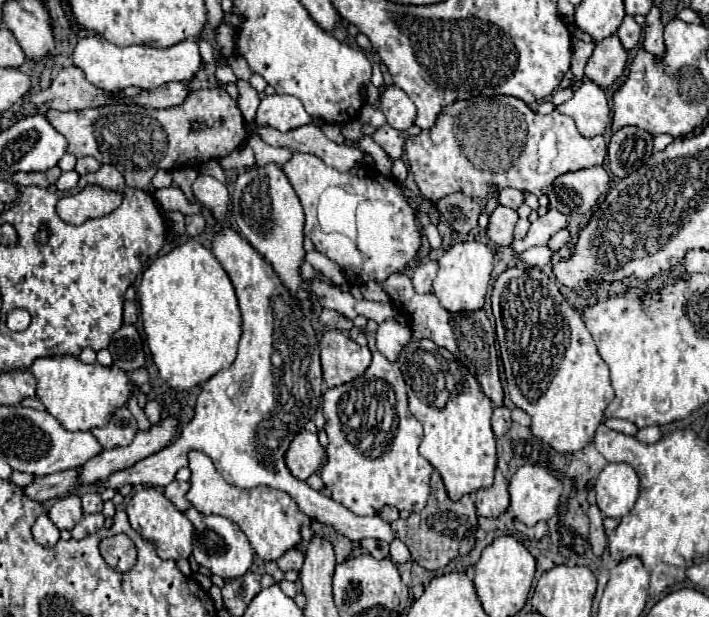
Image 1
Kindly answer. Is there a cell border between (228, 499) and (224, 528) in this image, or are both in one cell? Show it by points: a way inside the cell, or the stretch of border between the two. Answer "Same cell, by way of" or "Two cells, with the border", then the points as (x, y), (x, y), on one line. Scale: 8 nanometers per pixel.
Two cells, with the border (191, 506), (194, 506), (200, 513), (203, 513), (203, 516), (221, 515), (234, 521), (248, 538), (256, 557)

